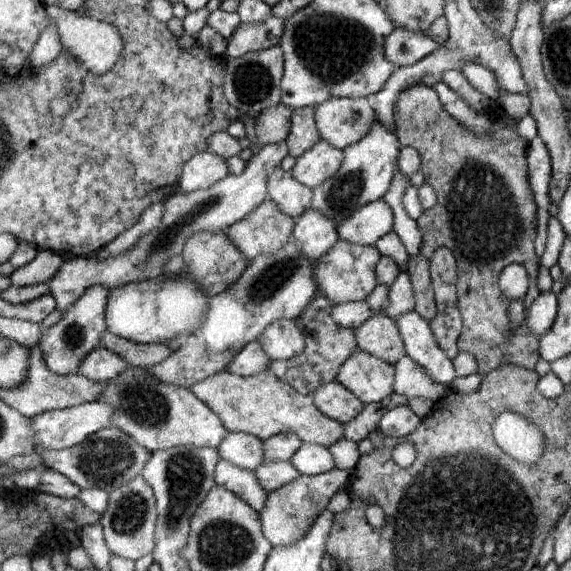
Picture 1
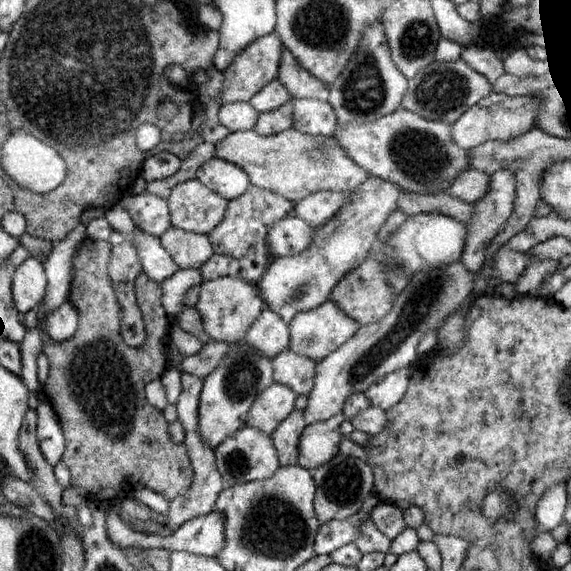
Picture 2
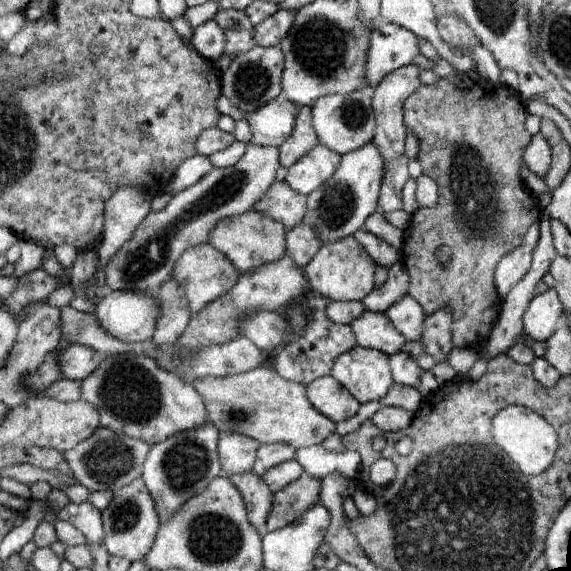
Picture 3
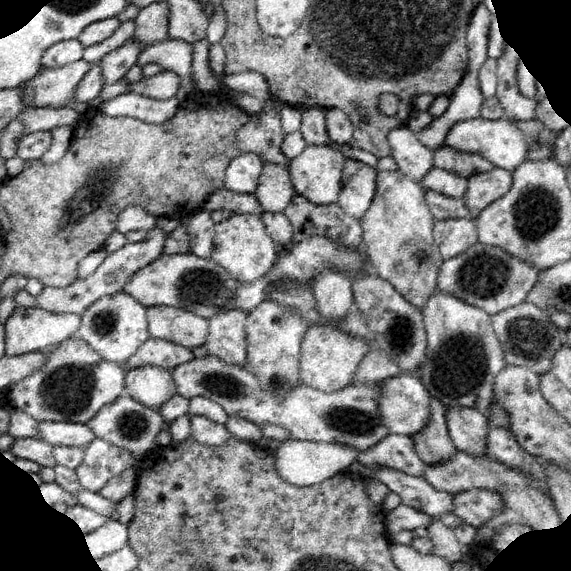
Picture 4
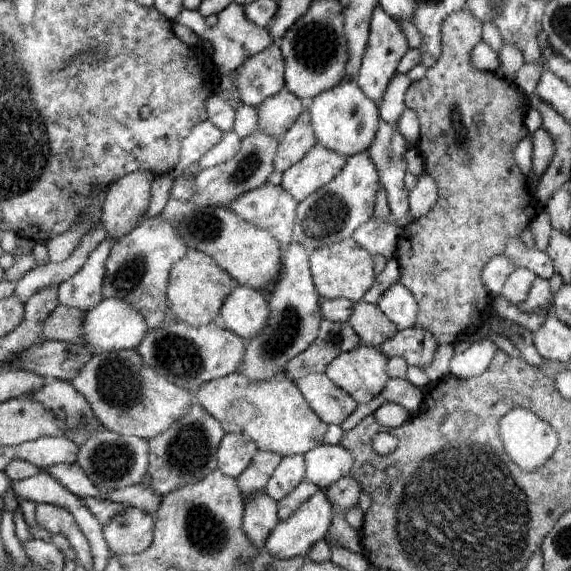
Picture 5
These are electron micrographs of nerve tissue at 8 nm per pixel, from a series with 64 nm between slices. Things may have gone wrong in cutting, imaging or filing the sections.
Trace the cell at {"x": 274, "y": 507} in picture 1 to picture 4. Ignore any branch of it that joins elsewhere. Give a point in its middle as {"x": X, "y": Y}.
{"x": 467, "y": 162}

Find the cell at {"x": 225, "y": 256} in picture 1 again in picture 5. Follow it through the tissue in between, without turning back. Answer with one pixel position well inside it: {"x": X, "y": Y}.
{"x": 199, "y": 286}

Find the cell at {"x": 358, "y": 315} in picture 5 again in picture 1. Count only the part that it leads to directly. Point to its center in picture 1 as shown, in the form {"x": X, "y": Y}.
{"x": 382, "y": 337}

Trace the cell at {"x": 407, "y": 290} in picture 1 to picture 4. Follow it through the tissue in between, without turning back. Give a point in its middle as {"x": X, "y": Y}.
{"x": 232, "y": 200}

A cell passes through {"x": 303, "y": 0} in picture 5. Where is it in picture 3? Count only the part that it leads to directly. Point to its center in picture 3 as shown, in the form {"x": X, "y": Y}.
{"x": 271, "y": 33}

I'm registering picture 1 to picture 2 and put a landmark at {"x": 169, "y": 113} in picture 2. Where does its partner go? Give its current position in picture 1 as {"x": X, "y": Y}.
{"x": 381, "y": 471}

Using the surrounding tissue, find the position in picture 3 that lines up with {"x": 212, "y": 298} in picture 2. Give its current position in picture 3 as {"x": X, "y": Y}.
{"x": 360, "y": 282}

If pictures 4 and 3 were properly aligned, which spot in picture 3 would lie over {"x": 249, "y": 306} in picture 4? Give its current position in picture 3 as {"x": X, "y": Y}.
{"x": 288, "y": 244}

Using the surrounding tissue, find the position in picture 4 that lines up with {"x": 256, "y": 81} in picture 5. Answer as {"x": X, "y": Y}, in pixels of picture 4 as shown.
{"x": 130, "y": 421}

